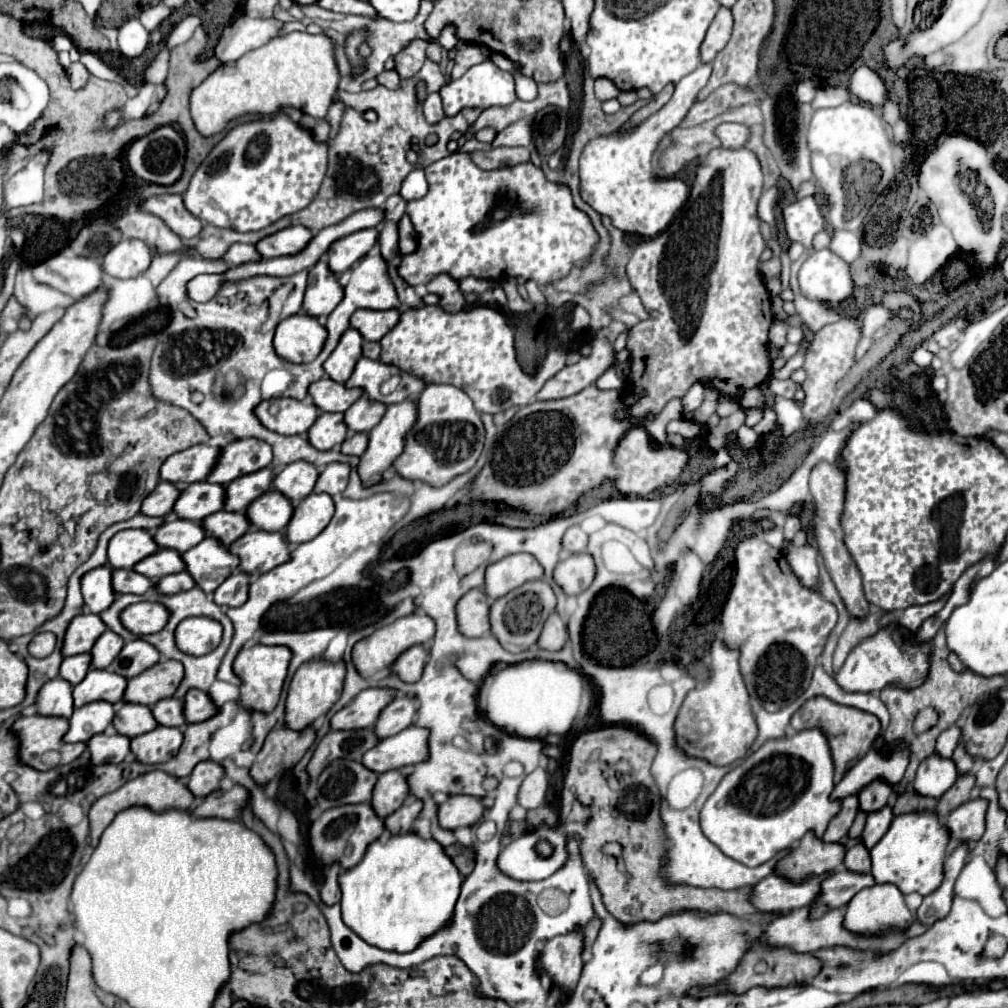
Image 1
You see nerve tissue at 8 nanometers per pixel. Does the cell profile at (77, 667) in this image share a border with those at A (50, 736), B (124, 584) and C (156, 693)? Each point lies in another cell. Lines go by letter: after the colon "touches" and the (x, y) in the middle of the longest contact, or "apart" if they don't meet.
A: apart
B: apart
C: apart

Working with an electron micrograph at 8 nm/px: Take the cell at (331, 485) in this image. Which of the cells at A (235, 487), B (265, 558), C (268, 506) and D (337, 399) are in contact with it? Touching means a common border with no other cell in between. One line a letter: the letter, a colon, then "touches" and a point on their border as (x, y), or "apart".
A: apart
B: apart
C: apart
D: apart

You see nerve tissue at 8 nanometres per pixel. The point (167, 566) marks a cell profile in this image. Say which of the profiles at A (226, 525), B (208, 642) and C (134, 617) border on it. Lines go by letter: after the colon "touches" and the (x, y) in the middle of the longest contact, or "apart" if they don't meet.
A: apart
B: apart
C: apart

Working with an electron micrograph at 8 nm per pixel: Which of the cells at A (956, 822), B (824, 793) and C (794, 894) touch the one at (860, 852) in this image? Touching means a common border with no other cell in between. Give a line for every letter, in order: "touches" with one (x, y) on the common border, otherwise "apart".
A: apart
B: apart
C: apart

